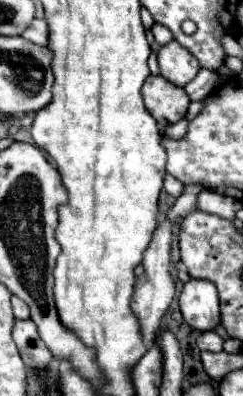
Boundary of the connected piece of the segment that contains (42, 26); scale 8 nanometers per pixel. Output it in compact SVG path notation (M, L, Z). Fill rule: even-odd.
M34 19L34 23L30 23L28 31L24 31L22 37L32 41L32 43L36 43L36 45L46 45L46 41L48 41L46 21L44 19Z

